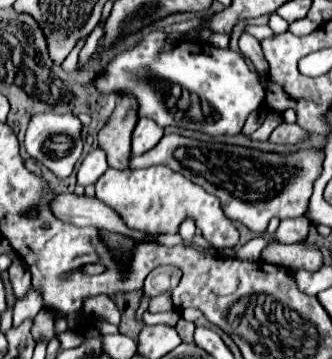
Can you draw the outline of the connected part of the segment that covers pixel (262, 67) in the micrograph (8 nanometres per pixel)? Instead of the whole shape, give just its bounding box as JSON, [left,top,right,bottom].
[238,33,269,74]

